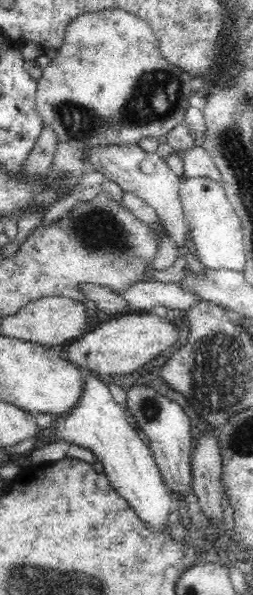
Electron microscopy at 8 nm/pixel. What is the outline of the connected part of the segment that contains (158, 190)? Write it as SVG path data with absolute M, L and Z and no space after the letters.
M137 144L94 148L94 150L88 150L85 172L91 170L104 173L104 177L114 181L123 192L133 192L136 196L140 196L142 200L145 200L154 208L176 247L180 251L187 250L188 242L193 242L193 240L178 196L181 179L168 167L167 163L158 158L156 153L146 154L140 150Z

